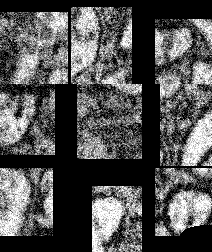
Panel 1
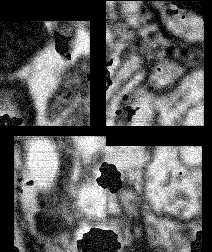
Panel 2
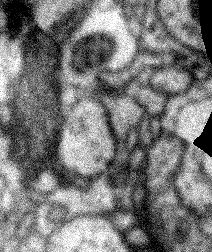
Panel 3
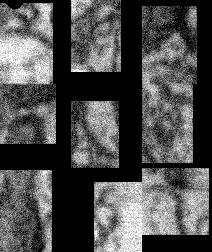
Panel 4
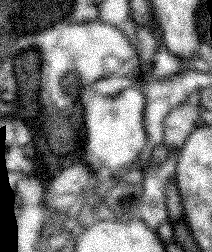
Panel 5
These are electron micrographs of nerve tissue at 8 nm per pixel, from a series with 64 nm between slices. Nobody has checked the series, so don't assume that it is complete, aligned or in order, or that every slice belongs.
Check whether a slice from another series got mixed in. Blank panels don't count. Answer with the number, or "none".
1

